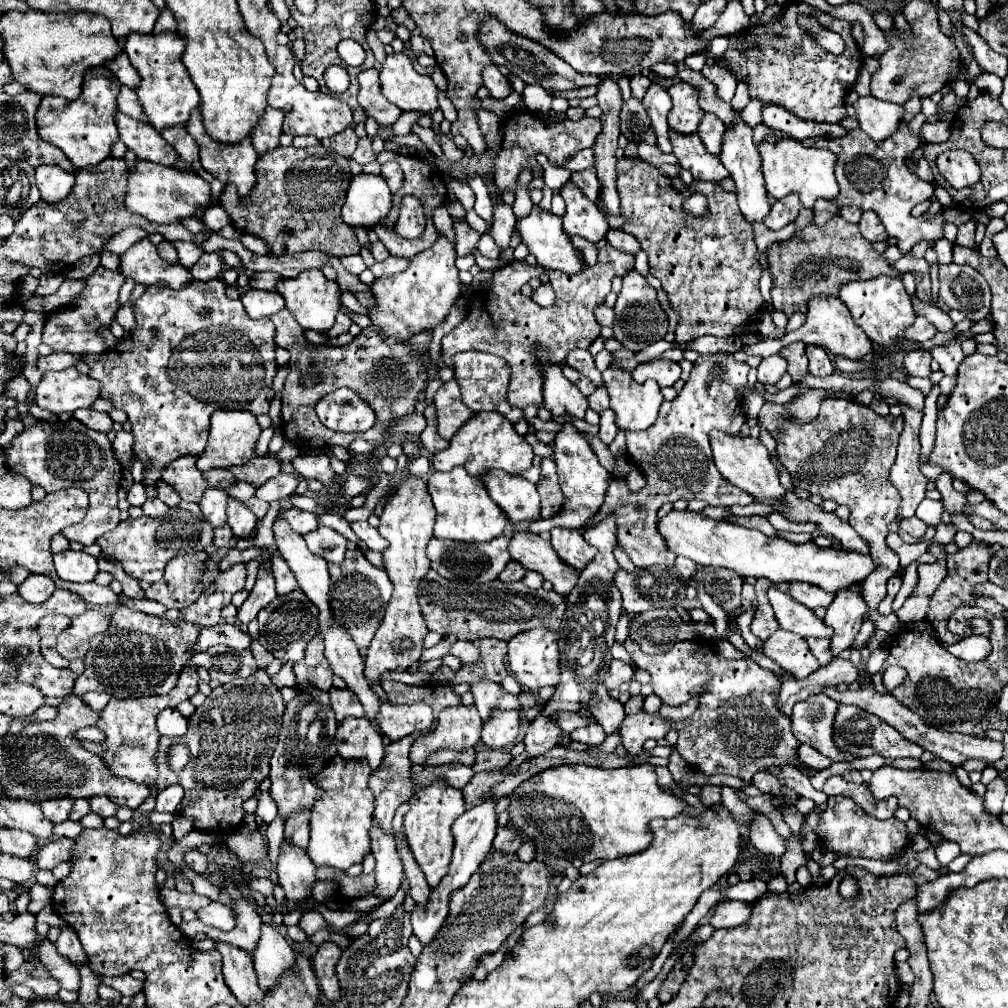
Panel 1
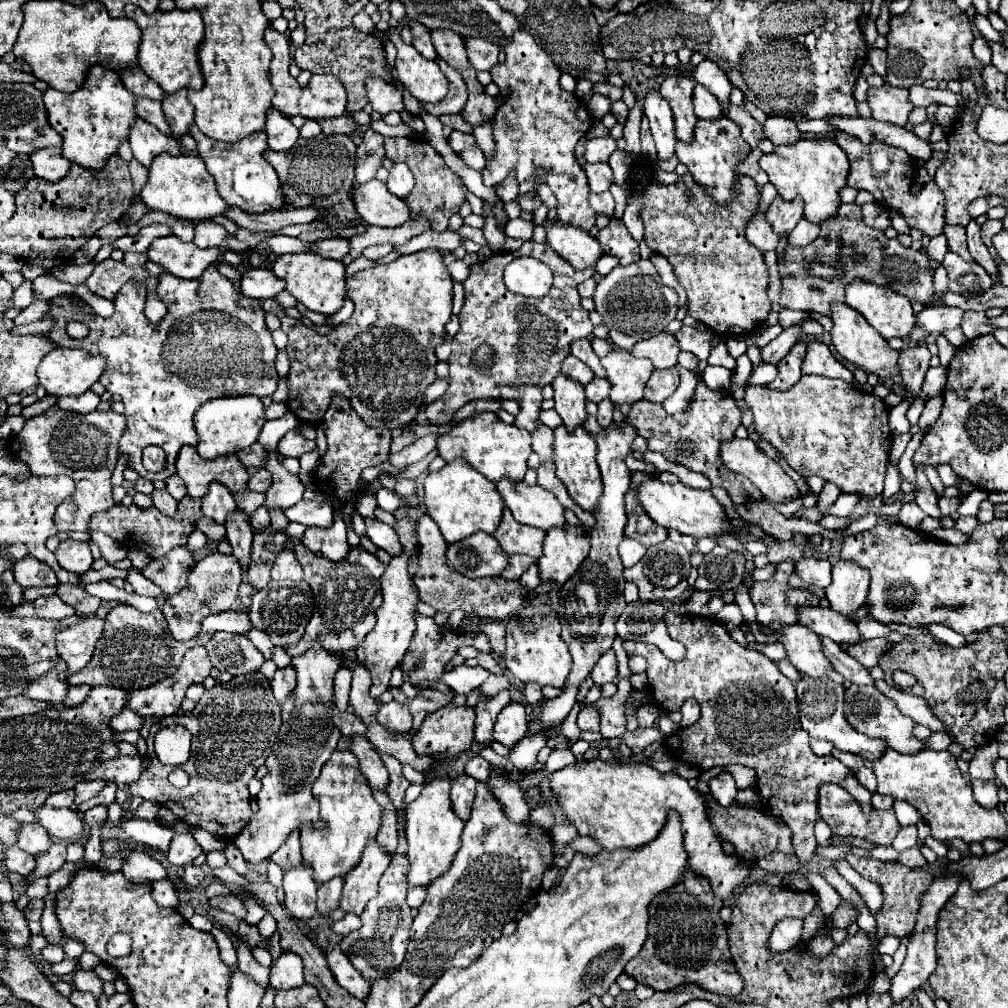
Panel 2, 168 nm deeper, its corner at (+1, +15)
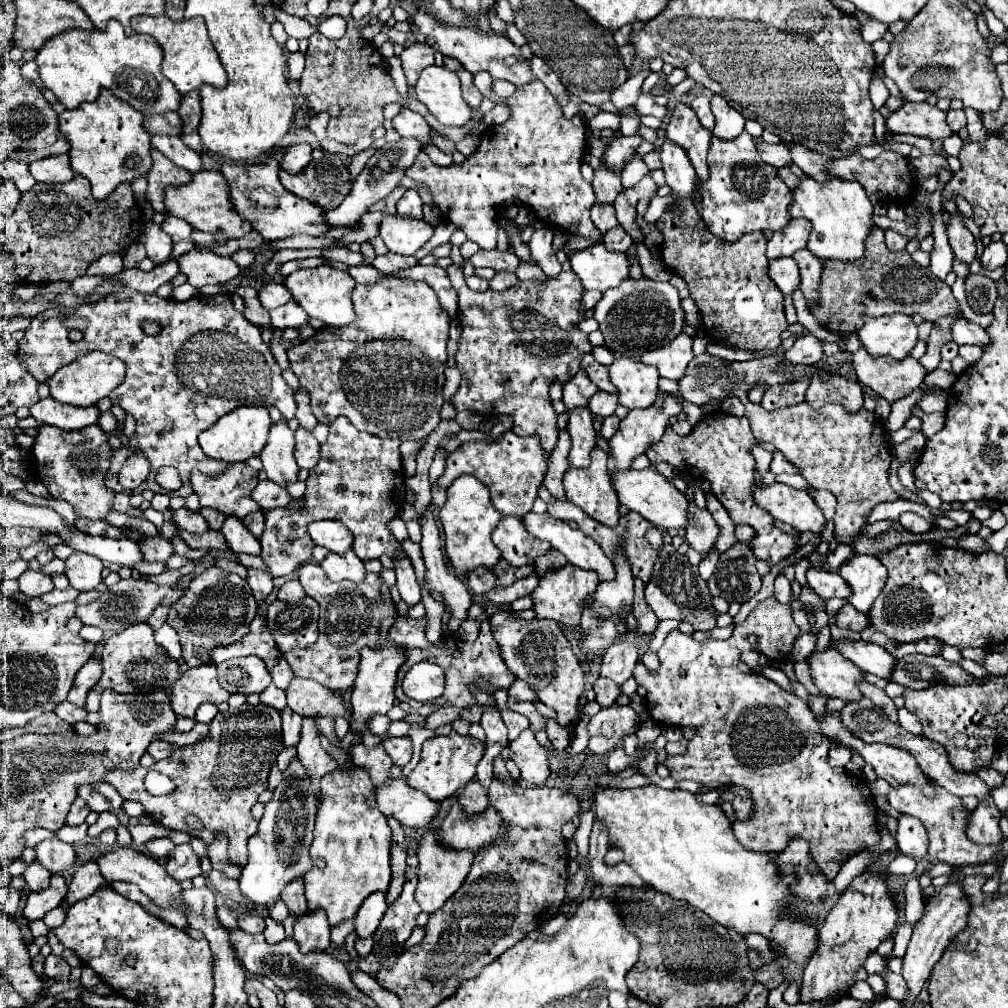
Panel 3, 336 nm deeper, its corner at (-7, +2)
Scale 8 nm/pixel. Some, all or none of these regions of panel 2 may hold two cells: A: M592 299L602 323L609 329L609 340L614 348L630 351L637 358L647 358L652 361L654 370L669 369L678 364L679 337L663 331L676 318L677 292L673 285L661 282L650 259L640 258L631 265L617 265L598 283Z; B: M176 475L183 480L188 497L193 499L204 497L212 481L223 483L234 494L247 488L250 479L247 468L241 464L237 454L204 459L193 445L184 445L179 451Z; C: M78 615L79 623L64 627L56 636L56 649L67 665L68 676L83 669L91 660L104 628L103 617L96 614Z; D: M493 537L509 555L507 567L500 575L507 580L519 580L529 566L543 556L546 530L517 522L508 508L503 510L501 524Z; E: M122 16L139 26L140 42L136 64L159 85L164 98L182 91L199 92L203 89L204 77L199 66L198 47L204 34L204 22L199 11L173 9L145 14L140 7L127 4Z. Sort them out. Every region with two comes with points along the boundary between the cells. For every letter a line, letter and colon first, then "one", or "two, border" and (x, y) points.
A: two, border (663, 332), (661, 331), (649, 338), (640, 340), (630, 351)
B: one
C: one
D: two, border (509, 556), (511, 554), (526, 554), (536, 559)
E: one

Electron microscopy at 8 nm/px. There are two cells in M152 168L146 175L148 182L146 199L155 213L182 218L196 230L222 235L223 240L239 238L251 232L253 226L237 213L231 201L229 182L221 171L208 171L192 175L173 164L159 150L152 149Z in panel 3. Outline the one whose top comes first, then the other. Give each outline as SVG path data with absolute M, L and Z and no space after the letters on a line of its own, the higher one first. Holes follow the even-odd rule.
M152 149L152 162L152 168L146 175L148 182L146 199L155 213L167 216L166 203L164 203L165 191L170 187L177 188L189 184L192 174L177 167L159 150Z
M208 171L192 175L191 182L177 188L168 188L165 191L164 203L166 203L167 216L182 218L196 230L222 235L223 240L239 238L251 232L253 226L247 219L237 213L231 201L229 182L221 171Z

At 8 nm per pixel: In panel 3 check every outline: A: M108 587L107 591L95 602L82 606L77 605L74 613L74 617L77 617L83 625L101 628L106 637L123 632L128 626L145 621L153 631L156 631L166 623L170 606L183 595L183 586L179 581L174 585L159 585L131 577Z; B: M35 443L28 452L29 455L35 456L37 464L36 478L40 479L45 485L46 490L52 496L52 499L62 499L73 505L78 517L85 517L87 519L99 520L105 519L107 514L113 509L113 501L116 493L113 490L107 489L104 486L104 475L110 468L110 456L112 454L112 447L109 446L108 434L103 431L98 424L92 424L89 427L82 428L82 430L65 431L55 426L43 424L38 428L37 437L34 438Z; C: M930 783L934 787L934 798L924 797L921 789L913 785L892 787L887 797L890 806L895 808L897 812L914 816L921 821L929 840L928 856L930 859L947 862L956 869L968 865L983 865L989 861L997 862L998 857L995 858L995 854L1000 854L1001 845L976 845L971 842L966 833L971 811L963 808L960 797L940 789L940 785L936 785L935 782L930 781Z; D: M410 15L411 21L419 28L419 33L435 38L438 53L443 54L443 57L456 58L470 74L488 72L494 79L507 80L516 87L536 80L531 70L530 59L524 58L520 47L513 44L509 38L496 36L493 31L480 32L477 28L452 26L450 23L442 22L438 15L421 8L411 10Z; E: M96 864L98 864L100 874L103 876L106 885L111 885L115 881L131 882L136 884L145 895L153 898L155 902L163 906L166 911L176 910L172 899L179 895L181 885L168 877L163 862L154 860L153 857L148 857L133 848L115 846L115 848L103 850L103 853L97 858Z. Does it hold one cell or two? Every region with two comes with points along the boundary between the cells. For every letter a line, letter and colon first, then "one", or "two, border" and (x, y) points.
A: two, border (169, 606), (165, 604), (159, 605), (145, 620)
B: one
C: one
D: one
E: one

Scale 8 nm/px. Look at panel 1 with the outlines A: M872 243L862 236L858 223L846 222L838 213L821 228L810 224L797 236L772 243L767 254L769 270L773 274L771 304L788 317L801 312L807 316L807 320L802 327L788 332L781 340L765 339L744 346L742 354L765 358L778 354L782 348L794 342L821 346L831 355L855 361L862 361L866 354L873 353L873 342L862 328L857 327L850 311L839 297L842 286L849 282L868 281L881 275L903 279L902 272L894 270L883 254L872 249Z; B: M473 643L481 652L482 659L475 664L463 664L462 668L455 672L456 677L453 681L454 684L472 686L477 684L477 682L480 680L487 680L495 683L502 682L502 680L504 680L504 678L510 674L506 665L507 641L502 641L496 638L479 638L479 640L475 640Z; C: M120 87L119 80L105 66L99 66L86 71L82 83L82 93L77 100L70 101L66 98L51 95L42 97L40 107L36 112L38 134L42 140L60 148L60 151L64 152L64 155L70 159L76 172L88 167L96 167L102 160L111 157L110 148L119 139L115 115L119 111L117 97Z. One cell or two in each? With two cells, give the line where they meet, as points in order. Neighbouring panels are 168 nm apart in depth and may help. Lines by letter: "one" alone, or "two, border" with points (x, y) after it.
A: two, border (838, 297), (836, 295), (823, 294), (814, 296), (807, 303), (805, 315)
B: one
C: one

